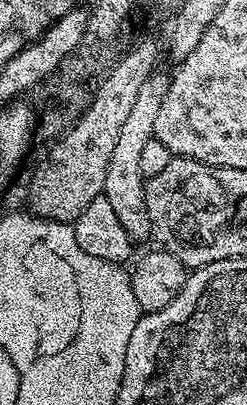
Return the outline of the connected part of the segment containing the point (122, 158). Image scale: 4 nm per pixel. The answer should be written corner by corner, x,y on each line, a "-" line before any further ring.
156,71
148,75
148,79
144,79
144,84
140,86
140,95
136,98
136,104
127,116
126,122
120,123
120,135
116,138
116,147
112,150
112,160
108,162
108,175
104,178
102,188
102,196
108,199
112,212
124,226
124,231
128,231
131,242
134,243
151,236
148,207
146,206
146,178
140,171
140,151
148,144
148,139
154,137
154,124
160,107
164,103
164,95
168,95
171,74
162,72

